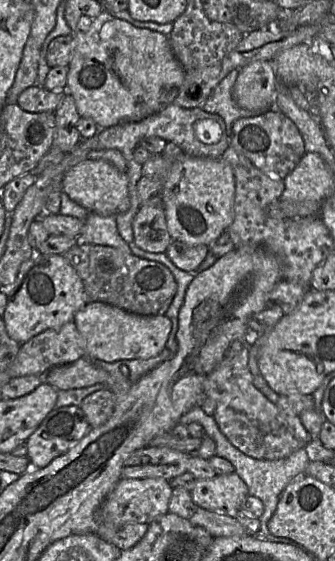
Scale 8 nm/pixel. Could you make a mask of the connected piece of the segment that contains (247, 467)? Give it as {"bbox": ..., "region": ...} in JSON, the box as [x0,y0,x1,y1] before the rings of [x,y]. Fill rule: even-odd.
{"bbox":[179,405,310,545],"region":[[[200,405],[194,406],[179,419],[179,423],[185,426],[191,422],[197,422],[203,426],[206,436],[209,436],[215,441],[215,455],[228,460],[233,465],[234,472],[237,473],[248,486],[249,494],[258,497],[263,502],[264,513],[259,518],[260,532],[258,536],[273,542],[297,545],[291,539],[276,537],[271,534],[268,528],[268,523],[277,509],[279,498],[286,486],[294,479],[305,474],[305,469],[310,462],[305,449],[299,449],[291,455],[279,460],[256,459],[244,454],[238,448],[236,448],[220,430],[214,417],[205,413]]]}

